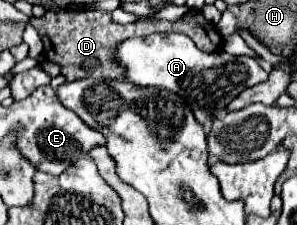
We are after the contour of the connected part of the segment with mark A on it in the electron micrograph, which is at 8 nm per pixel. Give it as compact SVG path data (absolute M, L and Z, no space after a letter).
M153 33L143 39L127 39L117 47L117 59L127 67L127 81L135 85L165 87L185 99L199 123L235 99L243 89L267 81L267 73L253 57L235 57L225 51L205 53L183 33Z

